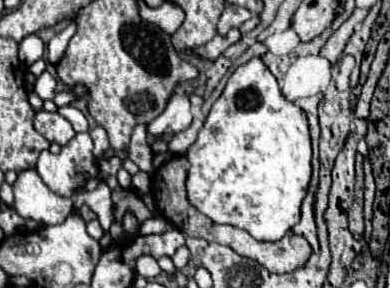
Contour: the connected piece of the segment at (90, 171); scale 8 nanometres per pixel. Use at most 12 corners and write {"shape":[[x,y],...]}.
{"shape":[[90,135],[58,155],[42,151],[36,171],[62,197],[98,175]]}

